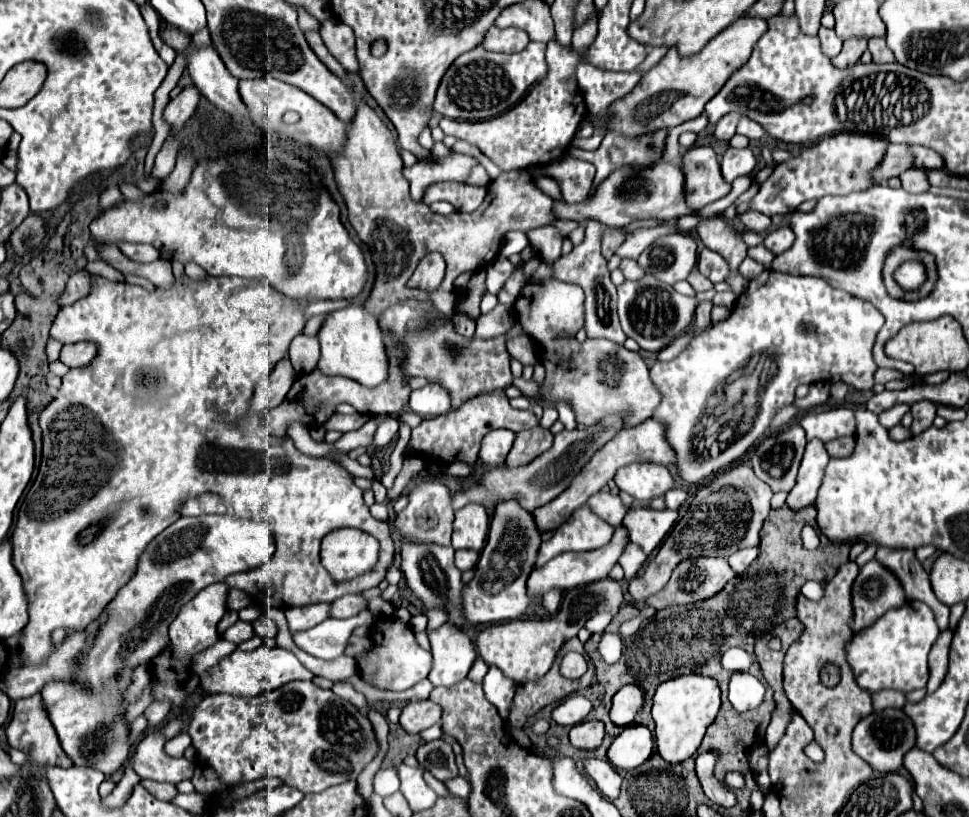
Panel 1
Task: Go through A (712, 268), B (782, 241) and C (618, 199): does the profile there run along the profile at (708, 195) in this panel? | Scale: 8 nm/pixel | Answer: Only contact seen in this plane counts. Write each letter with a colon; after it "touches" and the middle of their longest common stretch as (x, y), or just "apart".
A: apart
B: apart
C: touches (684, 187)

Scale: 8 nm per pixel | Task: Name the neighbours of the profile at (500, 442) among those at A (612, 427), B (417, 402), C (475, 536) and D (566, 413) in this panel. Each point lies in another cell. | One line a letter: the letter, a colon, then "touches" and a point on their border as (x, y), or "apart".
A: touches (495, 466)
B: apart
C: apart
D: apart

